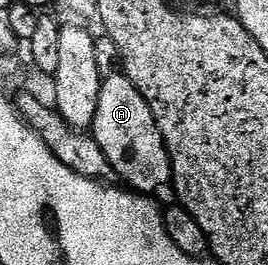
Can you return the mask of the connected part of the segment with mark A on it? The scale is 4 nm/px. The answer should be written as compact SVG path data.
M120 73L103 80L97 101L93 137L105 153L116 176L124 179L126 186L135 193L155 193L172 182L171 158L157 129L157 121L141 93Z

